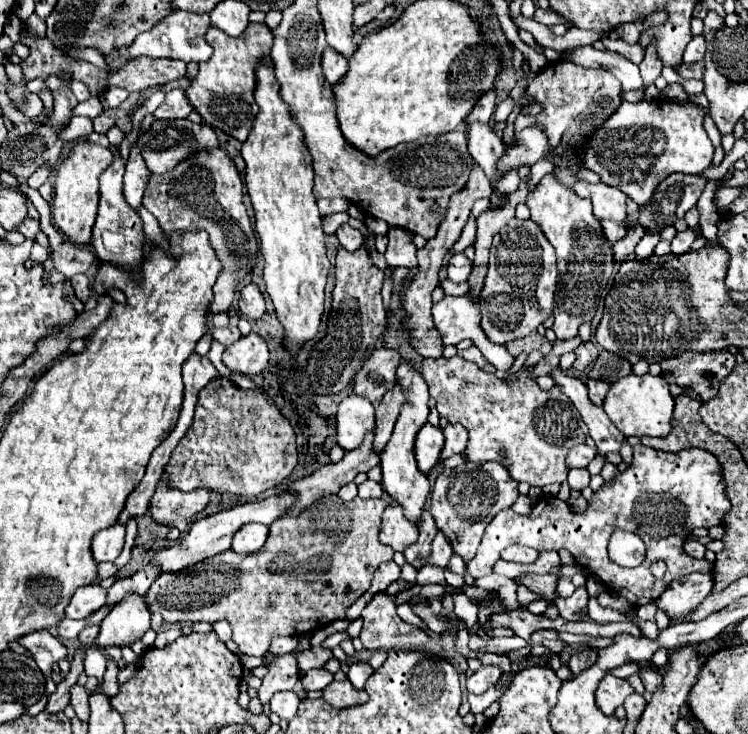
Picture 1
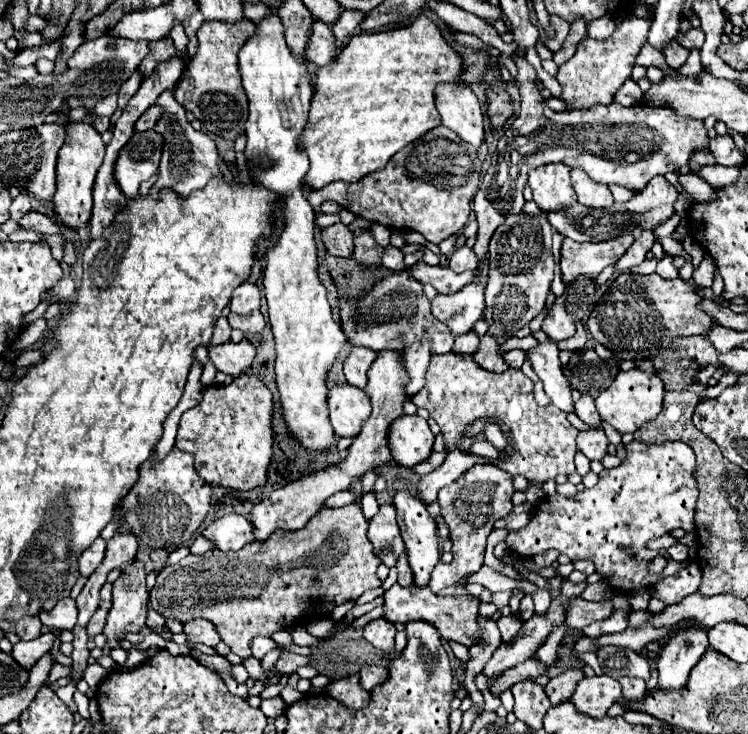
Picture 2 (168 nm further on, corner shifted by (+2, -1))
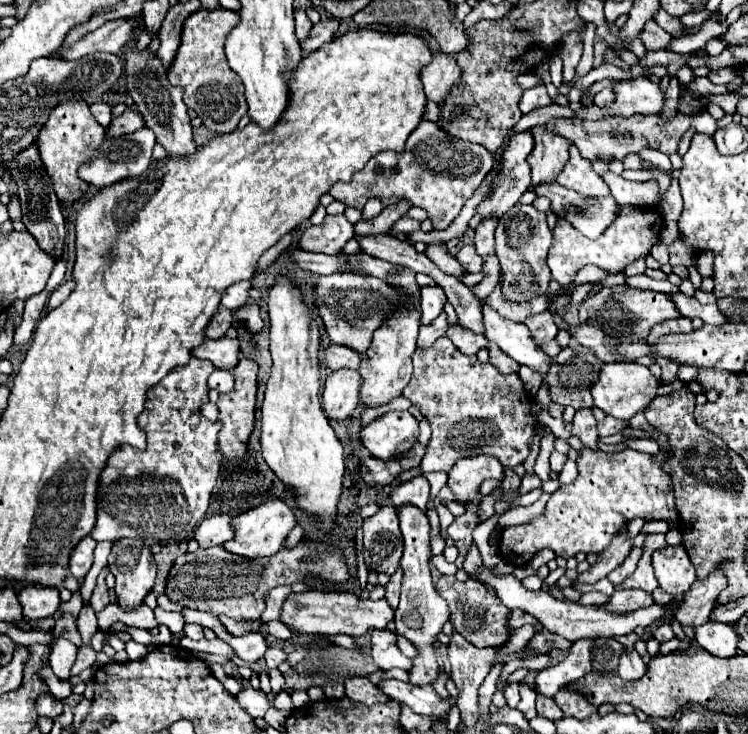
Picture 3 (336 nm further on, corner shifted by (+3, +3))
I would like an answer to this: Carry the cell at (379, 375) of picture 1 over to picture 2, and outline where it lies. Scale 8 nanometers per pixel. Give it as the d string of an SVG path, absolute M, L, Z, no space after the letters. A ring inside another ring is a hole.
M351 348L343 362L343 372L345 372L347 382L351 386L365 388L367 370L375 358L377 358L377 352L371 352L369 348Z

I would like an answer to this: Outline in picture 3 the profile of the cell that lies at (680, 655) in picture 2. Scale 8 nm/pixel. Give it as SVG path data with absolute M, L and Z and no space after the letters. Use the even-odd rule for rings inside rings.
M718 570L712 572L706 580L696 580L690 592L682 594L682 602L674 614L674 620L678 620L682 628L692 626L694 630L696 626L706 624L712 604L724 588L726 588L726 578Z

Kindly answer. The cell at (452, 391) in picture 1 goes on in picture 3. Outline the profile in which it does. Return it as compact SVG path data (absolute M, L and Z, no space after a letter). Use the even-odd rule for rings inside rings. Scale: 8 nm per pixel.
M446 336L438 338L434 346L426 350L418 348L412 354L412 360L412 380L404 388L402 396L420 408L432 426L432 438L428 442L428 452L420 464L422 474L400 484L390 494L394 506L414 504L426 510L426 504L430 500L430 482L424 476L426 472L448 474L458 458L470 458L478 454L498 458L504 468L516 468L530 454L538 426L542 428L544 436L552 434L552 430L540 424L540 420L530 412L532 398L524 392L524 384L518 374L504 376L490 362L480 364L476 356L462 354ZM512 412L516 416L510 416Z

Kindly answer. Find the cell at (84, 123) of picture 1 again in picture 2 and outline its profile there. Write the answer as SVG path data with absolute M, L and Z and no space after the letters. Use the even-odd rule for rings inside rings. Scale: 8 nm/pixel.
M114 93L112 95L113 97L110 95L96 104L95 108L91 111L94 116L112 116L118 107L117 93Z

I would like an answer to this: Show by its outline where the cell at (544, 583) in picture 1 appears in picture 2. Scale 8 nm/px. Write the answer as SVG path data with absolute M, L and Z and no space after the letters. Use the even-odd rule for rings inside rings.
M573 598L569 604L569 610L567 610L565 626L581 630L595 620L607 620L613 612L615 612L615 606L611 600L587 602L583 598Z

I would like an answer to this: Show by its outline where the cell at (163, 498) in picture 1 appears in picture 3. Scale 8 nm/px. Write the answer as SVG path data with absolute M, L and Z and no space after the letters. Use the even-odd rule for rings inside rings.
M192 356L186 366L174 368L174 372L162 378L158 386L150 388L146 408L138 416L138 424L146 432L148 446L144 452L126 446L110 456L108 466L102 470L102 484L98 488L98 524L90 534L94 540L114 542L120 538L136 538L142 540L144 546L152 548L154 544L180 544L194 536L194 530L208 512L210 496L220 472L220 456L216 450L218 422L210 422L200 414L200 406L208 402L206 380L212 370L214 364L210 364L210 360L200 360Z

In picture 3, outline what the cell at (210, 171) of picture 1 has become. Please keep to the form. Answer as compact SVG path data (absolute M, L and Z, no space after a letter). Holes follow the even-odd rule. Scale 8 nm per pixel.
M130 44L124 52L124 82L134 98L134 104L138 112L144 116L146 126L156 134L156 142L162 144L162 148L168 152L168 156L190 156L198 150L198 144L192 134L192 124L188 118L188 108L182 102L182 88L170 86L166 72L162 72L162 64L156 58L156 54L150 54L148 50L136 52L134 44Z

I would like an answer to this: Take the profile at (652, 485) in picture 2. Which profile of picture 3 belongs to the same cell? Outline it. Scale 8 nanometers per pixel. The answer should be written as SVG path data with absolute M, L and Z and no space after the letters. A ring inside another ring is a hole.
M654 430L650 438L664 448L662 460L632 448L624 448L622 452L582 450L578 460L578 478L568 486L560 486L550 496L544 514L530 524L512 526L502 532L498 546L502 558L514 566L526 566L542 548L550 548L566 560L574 558L578 552L598 554L612 544L612 538L632 518L644 518L646 522L666 520L670 524L678 524L672 478L668 472L664 472L664 464L672 458L672 448L664 432Z

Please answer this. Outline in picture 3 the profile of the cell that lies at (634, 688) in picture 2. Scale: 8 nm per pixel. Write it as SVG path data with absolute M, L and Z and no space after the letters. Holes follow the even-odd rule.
M626 650L622 654L620 666L618 666L618 676L622 680L638 680L646 674L646 664L642 662L642 658L638 656L636 650Z

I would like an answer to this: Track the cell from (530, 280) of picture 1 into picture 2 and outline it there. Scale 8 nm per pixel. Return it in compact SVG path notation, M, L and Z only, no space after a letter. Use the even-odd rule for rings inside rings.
M525 212L507 216L507 220L495 230L489 242L491 268L485 292L485 320L489 322L489 332L493 336L515 334L543 310L555 272L551 232L553 228L547 222L545 214L529 216Z

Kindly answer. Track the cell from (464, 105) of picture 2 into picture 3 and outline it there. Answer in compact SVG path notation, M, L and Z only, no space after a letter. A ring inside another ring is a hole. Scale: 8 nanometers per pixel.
M440 52L434 54L432 64L428 64L420 72L420 80L424 84L424 92L428 100L436 104L444 104L444 100L452 94L452 90L462 86L462 72L450 54Z

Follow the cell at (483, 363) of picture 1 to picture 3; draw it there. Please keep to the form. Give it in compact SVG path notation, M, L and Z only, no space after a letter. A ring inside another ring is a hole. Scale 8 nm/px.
M490 344L488 346L488 352L490 352L490 364L498 368L500 374L512 374L512 372L518 372L518 364L514 364L514 360L510 360L496 344Z

